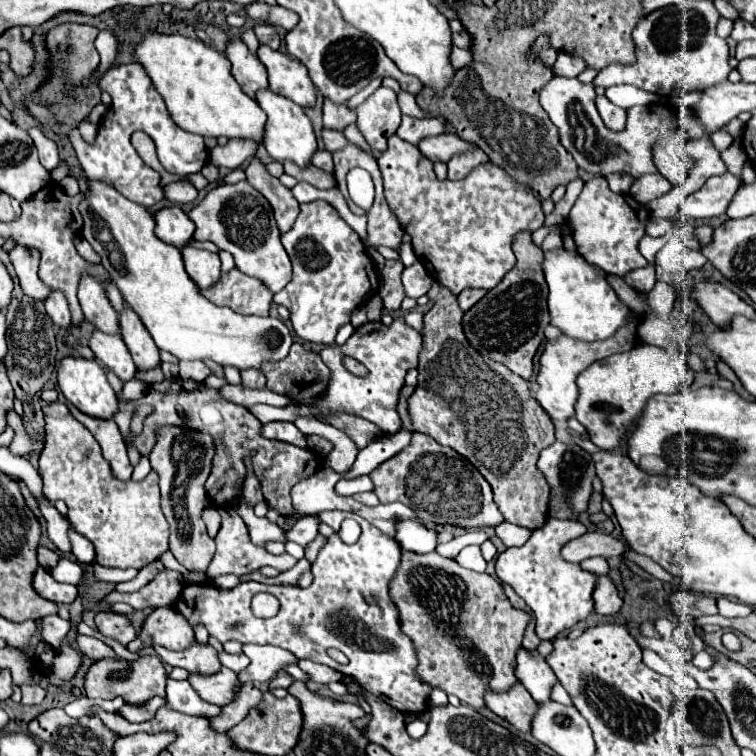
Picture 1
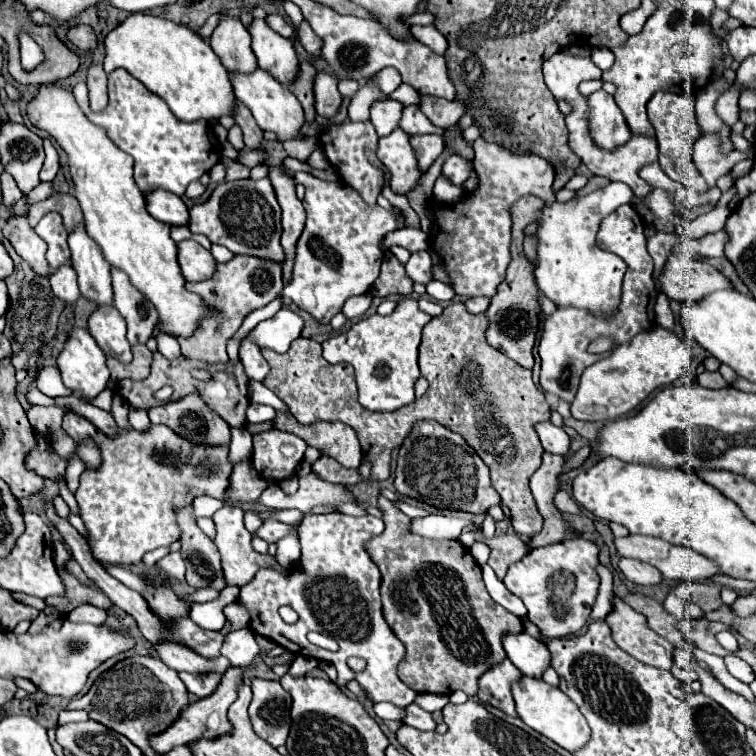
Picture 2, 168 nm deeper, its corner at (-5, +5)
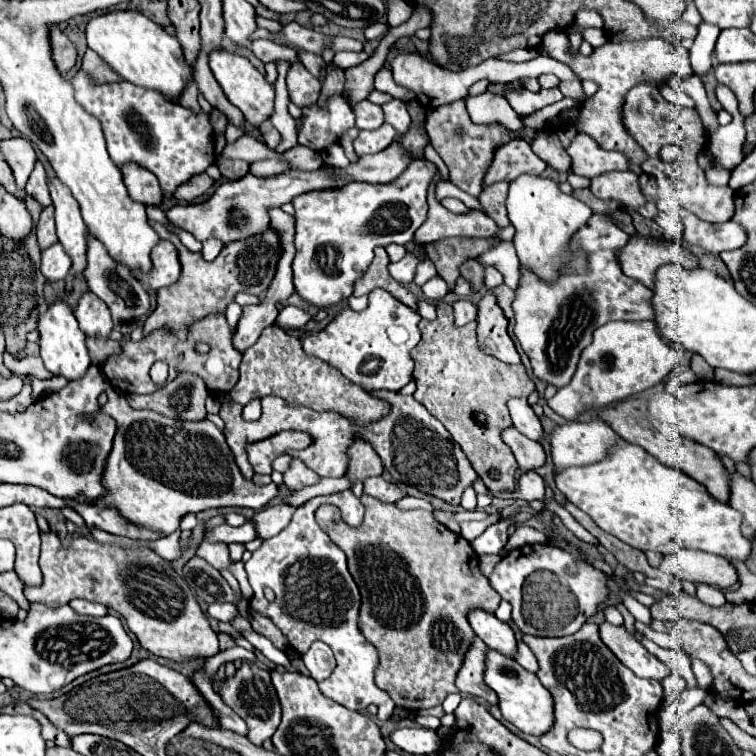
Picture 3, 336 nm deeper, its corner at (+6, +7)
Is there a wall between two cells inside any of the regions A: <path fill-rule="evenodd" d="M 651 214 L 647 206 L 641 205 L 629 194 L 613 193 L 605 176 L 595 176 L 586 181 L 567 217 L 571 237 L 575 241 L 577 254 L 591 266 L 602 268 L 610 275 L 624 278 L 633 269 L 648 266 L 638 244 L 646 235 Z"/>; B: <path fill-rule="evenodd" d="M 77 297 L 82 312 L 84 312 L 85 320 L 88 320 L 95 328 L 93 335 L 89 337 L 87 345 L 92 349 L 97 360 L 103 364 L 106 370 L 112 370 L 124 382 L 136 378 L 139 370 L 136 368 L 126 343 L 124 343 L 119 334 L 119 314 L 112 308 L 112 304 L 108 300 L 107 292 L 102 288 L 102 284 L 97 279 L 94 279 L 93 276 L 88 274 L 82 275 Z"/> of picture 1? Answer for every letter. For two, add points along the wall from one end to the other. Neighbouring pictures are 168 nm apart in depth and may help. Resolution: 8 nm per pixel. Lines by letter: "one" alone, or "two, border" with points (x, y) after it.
A: one
B: two, border (95, 330), (107, 333), (119, 335)

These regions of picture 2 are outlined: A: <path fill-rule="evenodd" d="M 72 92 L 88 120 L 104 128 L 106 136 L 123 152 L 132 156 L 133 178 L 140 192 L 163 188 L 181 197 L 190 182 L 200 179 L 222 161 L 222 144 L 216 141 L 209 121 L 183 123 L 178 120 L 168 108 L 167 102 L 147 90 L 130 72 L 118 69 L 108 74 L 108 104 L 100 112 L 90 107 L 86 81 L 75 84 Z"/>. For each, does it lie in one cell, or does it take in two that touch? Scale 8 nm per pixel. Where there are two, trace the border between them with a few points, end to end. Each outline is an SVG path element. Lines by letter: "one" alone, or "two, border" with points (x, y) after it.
A: one

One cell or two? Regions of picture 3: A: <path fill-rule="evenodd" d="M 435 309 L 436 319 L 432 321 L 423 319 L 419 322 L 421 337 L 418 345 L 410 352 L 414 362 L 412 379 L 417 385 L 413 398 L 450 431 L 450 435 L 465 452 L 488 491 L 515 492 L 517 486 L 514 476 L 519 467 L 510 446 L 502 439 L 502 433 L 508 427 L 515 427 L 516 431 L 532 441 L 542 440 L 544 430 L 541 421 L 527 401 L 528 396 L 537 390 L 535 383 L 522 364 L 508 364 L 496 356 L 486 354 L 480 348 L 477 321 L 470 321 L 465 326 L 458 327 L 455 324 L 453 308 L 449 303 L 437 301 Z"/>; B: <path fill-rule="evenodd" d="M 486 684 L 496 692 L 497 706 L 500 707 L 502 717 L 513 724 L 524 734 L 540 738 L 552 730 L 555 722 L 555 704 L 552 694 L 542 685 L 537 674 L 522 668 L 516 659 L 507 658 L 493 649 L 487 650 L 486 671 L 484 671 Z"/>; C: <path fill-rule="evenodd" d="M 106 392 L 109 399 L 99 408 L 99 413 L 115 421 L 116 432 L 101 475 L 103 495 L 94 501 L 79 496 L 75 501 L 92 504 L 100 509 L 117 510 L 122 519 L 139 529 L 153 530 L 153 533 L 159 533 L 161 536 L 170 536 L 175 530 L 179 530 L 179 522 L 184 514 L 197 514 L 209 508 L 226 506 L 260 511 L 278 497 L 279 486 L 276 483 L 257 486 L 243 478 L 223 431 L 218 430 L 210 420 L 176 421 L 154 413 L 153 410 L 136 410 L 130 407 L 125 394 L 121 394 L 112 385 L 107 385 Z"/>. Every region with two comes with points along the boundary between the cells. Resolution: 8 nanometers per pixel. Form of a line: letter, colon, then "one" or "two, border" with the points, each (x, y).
A: two, border (526, 399), (516, 396), (507, 403), (513, 426)
B: one
C: one

